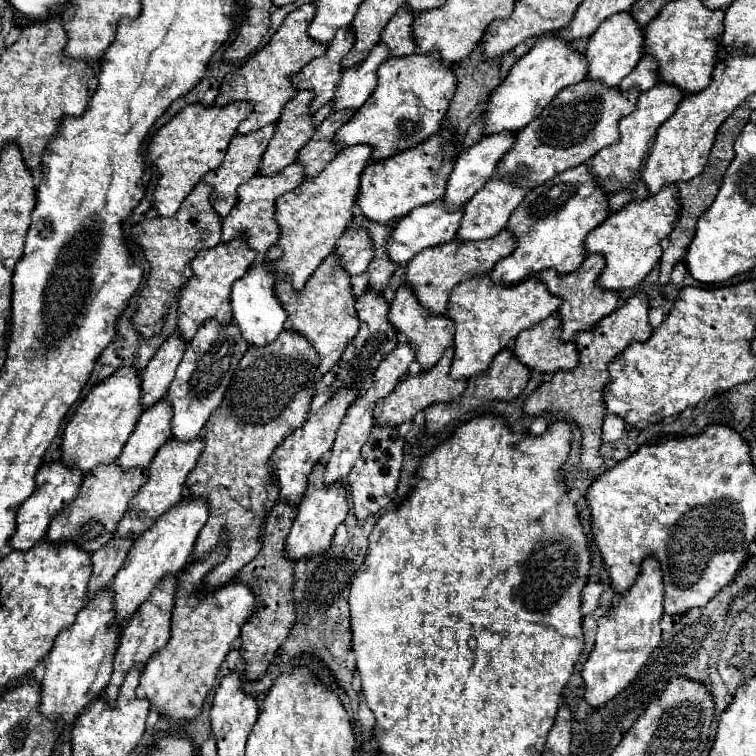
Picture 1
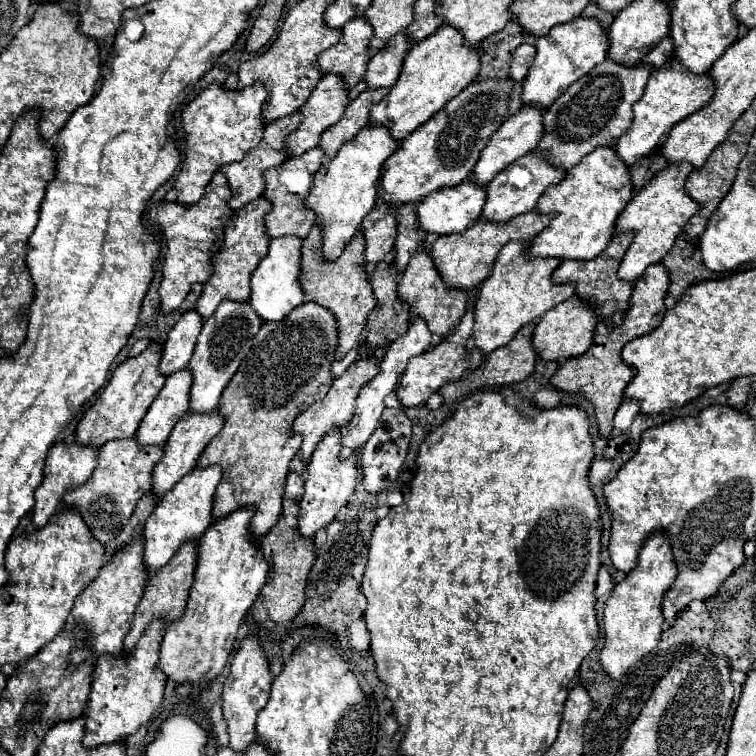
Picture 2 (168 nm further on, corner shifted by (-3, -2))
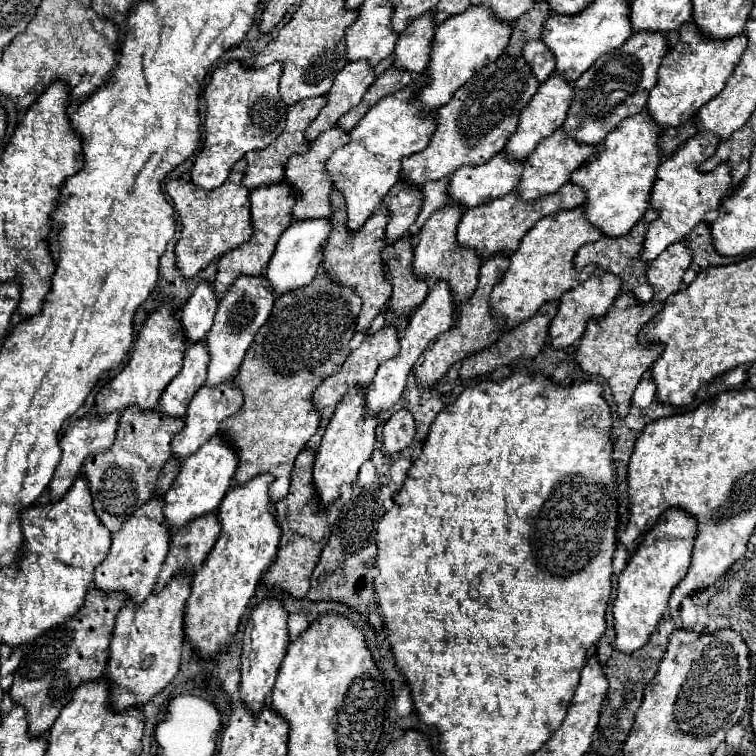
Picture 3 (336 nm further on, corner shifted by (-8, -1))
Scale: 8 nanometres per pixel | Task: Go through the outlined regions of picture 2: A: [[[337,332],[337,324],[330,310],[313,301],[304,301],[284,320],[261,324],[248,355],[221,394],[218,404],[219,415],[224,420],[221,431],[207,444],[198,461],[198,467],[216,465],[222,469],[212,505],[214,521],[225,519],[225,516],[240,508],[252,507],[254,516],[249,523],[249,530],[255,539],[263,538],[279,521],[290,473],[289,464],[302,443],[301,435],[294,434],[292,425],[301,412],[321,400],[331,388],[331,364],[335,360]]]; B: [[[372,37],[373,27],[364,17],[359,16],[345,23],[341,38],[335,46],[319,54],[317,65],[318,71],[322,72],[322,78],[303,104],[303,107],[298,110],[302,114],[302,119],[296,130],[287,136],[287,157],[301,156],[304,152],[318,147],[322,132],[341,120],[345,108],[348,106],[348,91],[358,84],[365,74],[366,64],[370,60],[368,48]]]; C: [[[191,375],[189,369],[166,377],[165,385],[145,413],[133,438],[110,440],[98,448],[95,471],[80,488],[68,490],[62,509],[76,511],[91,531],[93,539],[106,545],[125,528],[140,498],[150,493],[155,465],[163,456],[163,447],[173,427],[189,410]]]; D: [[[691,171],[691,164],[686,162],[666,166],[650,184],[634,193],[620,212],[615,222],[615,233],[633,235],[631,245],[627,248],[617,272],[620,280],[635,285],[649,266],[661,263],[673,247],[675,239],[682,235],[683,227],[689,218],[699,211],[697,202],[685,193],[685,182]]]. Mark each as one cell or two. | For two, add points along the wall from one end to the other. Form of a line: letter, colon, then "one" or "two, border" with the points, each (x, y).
A: one
B: two, border (322, 75), (334, 74), (341, 81), (341, 87), (347, 91)
C: two, border (134, 436), (136, 443), (141, 447), (162, 447)
D: one

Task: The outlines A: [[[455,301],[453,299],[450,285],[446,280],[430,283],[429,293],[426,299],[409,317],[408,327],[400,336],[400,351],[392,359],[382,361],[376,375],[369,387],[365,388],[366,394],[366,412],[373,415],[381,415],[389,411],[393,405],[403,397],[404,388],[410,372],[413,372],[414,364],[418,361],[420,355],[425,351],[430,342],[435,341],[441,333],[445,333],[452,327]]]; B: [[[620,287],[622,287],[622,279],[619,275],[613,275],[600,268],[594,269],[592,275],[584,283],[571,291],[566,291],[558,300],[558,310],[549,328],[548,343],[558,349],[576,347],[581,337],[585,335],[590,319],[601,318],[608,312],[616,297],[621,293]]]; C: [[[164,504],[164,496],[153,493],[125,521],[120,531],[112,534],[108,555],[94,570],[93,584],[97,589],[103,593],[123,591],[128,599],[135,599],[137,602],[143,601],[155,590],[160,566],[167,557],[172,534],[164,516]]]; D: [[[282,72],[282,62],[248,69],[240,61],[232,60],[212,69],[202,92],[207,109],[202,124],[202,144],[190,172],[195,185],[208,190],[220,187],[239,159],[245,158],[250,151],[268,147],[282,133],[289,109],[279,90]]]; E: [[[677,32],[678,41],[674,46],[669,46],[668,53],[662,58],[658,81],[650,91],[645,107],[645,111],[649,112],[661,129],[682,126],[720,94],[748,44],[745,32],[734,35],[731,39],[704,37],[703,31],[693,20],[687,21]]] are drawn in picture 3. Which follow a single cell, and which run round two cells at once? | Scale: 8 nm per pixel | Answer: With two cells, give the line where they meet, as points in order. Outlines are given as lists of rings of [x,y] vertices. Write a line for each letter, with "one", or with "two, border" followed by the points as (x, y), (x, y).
A: one
B: one
C: one
D: one
E: one

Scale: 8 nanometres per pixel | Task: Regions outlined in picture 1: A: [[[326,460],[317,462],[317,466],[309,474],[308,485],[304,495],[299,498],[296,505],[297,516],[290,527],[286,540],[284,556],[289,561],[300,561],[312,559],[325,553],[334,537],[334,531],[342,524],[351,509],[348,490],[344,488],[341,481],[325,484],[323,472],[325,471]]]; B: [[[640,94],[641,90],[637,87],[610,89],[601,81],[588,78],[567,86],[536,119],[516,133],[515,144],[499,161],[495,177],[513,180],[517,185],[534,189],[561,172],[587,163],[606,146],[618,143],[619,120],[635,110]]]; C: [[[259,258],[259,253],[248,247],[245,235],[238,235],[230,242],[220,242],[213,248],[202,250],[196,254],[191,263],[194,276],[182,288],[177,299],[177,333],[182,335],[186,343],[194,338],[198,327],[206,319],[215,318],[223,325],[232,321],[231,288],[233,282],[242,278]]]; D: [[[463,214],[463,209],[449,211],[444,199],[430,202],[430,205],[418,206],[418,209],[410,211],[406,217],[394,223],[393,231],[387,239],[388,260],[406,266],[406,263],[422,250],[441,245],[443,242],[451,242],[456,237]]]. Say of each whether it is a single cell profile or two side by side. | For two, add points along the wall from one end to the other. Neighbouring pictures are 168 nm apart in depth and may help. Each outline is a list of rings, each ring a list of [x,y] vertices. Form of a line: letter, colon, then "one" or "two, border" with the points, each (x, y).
A: one
B: one
C: one
D: one

